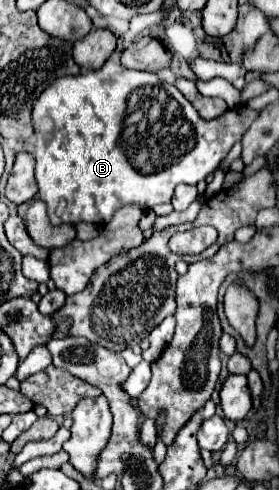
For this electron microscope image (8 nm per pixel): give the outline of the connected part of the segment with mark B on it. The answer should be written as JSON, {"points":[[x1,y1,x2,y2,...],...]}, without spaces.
{"points":[[114,55,98,71,56,79,56,83,48,85,44,95,36,101,32,121,37,137,34,158,39,198,48,205,53,225,76,225,80,221,102,225,112,219,116,209,128,203,138,203,142,209,152,209,158,203,170,203,176,185,196,185,216,171,232,145,242,139,256,115,258,111,242,105,242,109,228,109,218,119,204,121,174,85,162,83,156,73,126,69,120,65,118,55]]}

